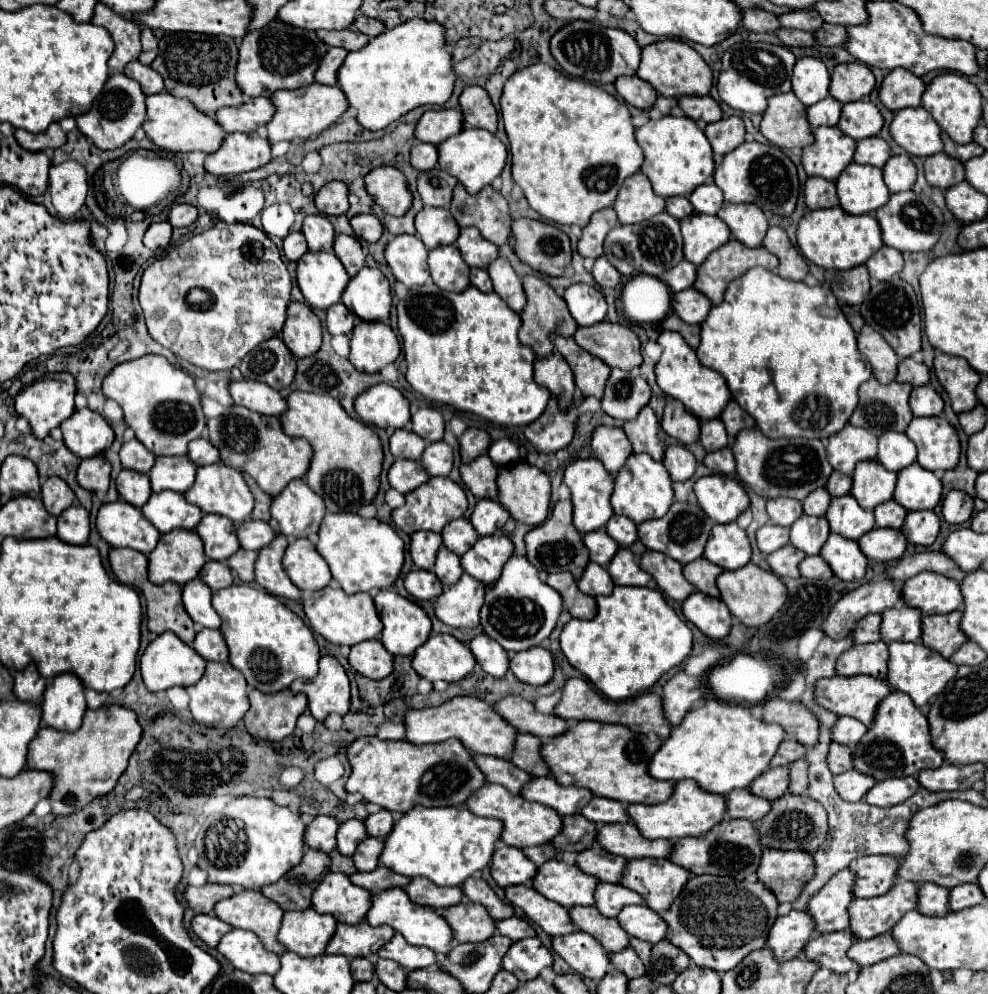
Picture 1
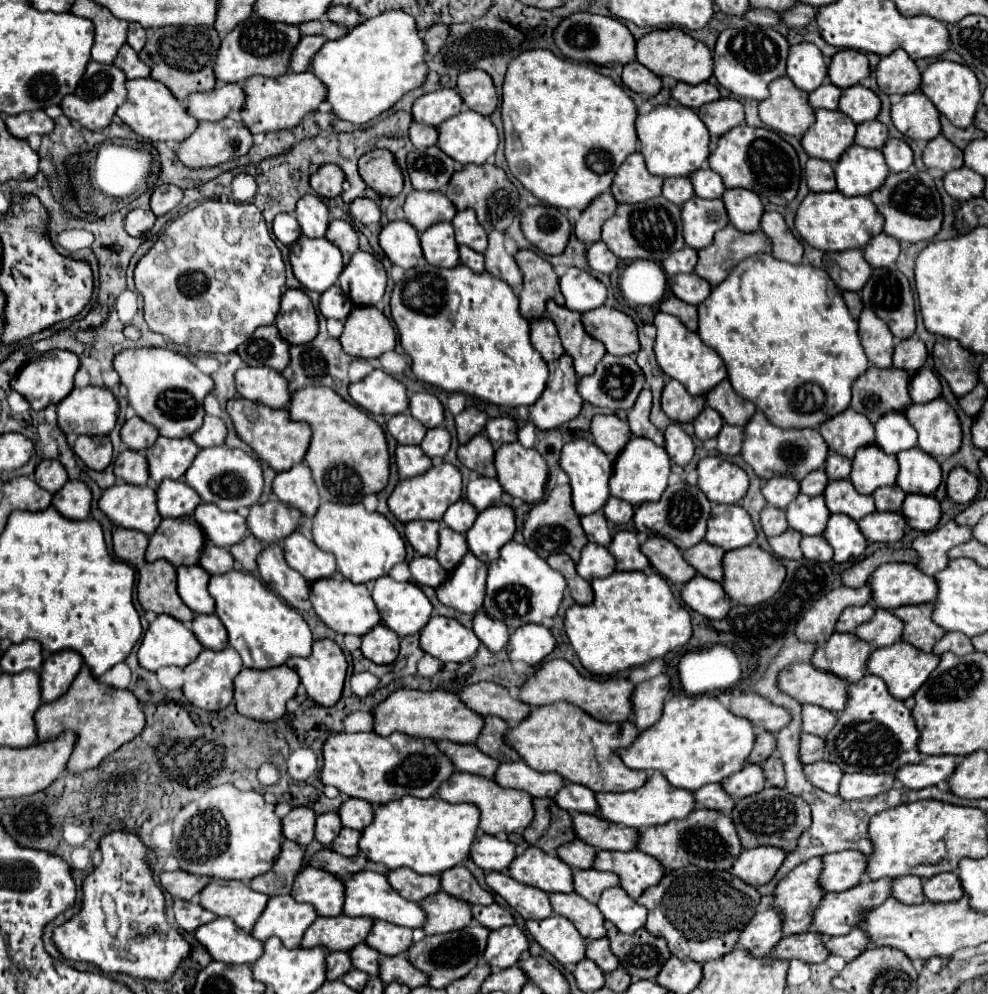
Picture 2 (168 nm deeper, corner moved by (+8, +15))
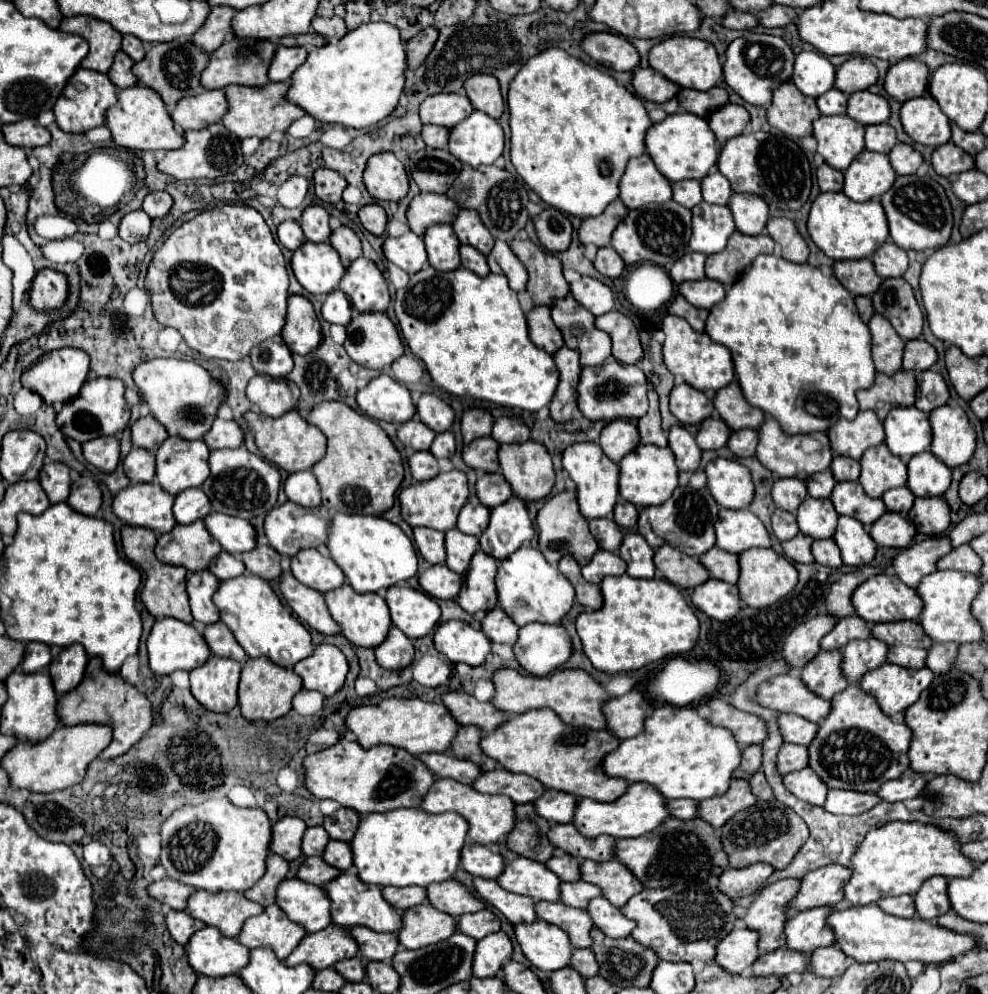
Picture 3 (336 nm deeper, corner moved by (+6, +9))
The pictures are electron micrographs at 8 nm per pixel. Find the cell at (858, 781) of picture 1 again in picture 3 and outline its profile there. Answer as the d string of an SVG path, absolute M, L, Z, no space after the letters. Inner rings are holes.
M810 768L786 774L784 784L792 794L796 794L804 802L810 802L810 804L816 804L816 806L824 806L824 802L826 802L828 786Z

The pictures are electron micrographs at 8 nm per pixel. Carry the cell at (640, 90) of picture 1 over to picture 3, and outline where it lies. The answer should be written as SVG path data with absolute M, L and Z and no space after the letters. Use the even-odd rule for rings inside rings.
M636 68L632 76L632 86L642 100L650 102L668 102L680 90L674 82L670 82L652 68Z

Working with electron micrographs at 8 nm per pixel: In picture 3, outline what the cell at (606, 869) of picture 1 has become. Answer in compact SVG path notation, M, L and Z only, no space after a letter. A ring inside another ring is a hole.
M558 854L546 862L546 866L560 876L564 882L574 882L580 878L580 862L570 854Z

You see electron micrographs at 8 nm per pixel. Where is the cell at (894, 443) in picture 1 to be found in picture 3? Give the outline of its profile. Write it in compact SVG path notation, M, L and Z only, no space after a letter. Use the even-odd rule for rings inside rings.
M916 406L890 410L884 420L884 432L886 446L894 456L900 456L902 460L908 460L930 448L932 430L928 416Z

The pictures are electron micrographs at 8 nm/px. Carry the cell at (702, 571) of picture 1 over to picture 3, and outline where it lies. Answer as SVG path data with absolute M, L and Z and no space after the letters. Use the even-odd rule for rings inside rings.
M710 548L706 554L702 554L702 558L698 558L702 562L702 566L706 566L706 570L710 572L710 576L736 584L738 582L738 556L724 552L720 548Z

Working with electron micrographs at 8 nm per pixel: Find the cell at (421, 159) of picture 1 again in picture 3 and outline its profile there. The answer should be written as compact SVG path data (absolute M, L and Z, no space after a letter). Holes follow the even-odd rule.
M422 126L422 140L428 148L446 148L448 128L444 126Z

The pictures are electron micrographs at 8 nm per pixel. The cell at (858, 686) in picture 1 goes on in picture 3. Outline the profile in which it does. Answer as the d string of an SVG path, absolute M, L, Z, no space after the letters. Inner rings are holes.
M782 674L762 682L756 700L766 708L798 714L812 722L822 722L830 712L830 702L818 698L818 694L810 694L810 690L802 686L802 678L796 674Z

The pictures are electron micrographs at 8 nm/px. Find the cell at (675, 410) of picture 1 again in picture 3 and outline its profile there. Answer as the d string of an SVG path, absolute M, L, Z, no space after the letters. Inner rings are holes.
M678 384L670 392L670 412L678 418L680 424L700 424L712 416L708 396L686 384Z

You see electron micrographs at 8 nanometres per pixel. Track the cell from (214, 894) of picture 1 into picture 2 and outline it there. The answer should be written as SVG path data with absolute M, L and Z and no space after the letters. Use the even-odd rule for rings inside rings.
M184 870L160 874L160 886L168 894L172 894L174 898L180 898L180 900L192 900L194 894L198 894L208 882L210 882L210 878L198 878Z

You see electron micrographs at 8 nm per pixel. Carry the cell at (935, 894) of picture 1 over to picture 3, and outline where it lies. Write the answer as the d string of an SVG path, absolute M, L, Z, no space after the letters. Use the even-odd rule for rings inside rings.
M904 894L904 896L898 896L898 898L882 898L882 902L878 902L878 906L884 912L888 912L892 916L900 916L900 918L912 918L916 914L912 894Z

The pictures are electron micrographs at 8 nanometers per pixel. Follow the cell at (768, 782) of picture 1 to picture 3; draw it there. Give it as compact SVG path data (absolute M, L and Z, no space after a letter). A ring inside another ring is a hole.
M732 778L730 788L722 796L706 798L700 802L698 816L712 824L714 828L720 828L730 820L736 812L752 806L756 802L754 794L750 794L750 782L744 778Z

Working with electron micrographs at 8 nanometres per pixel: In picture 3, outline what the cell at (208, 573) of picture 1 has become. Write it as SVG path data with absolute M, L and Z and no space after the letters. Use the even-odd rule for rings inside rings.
M220 552L214 562L210 562L210 572L218 578L218 580L230 580L230 578L236 578L240 576L246 568L242 564L242 560L234 554L228 554L228 552Z

